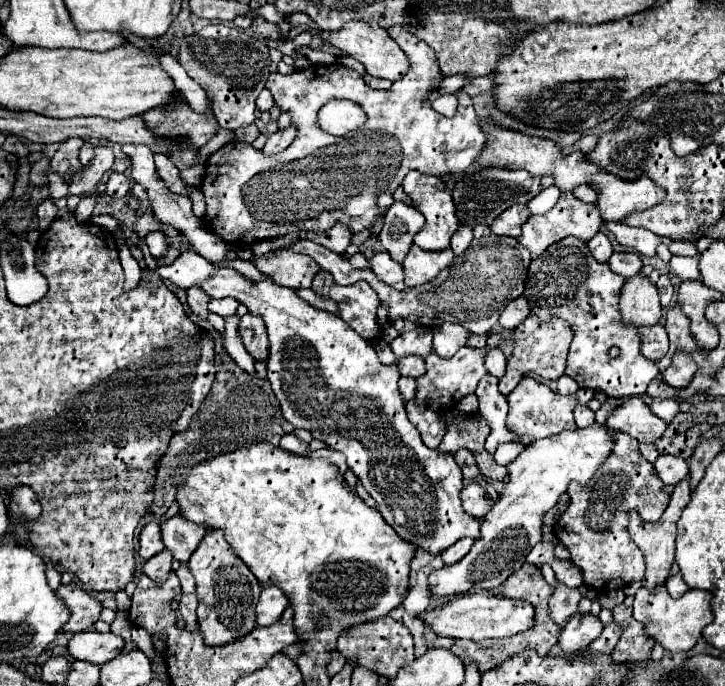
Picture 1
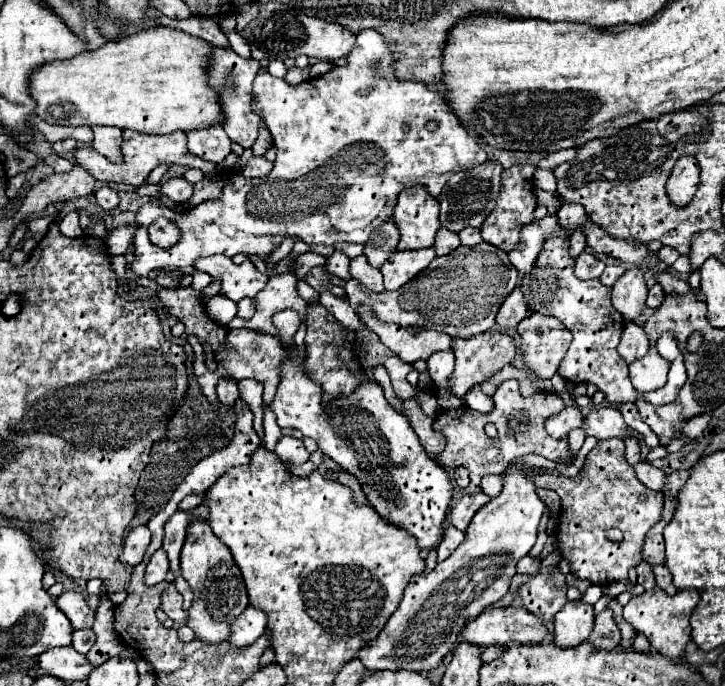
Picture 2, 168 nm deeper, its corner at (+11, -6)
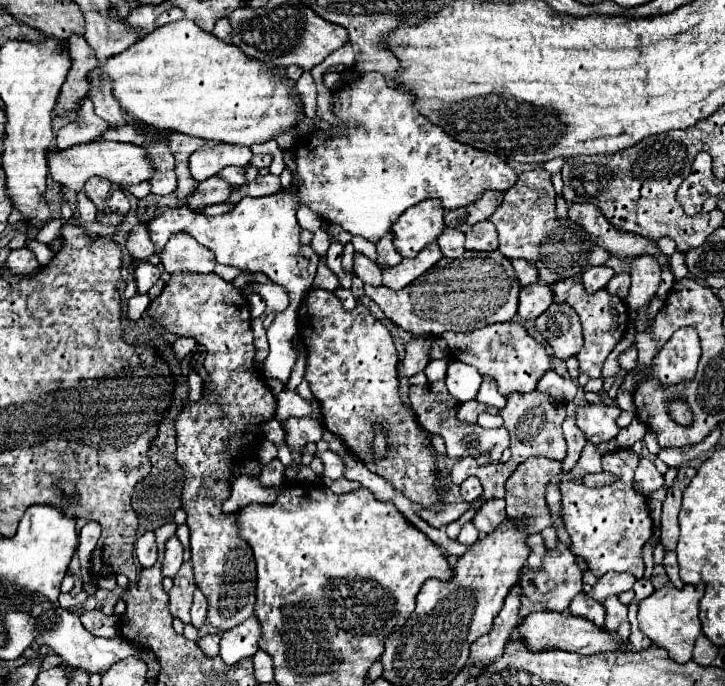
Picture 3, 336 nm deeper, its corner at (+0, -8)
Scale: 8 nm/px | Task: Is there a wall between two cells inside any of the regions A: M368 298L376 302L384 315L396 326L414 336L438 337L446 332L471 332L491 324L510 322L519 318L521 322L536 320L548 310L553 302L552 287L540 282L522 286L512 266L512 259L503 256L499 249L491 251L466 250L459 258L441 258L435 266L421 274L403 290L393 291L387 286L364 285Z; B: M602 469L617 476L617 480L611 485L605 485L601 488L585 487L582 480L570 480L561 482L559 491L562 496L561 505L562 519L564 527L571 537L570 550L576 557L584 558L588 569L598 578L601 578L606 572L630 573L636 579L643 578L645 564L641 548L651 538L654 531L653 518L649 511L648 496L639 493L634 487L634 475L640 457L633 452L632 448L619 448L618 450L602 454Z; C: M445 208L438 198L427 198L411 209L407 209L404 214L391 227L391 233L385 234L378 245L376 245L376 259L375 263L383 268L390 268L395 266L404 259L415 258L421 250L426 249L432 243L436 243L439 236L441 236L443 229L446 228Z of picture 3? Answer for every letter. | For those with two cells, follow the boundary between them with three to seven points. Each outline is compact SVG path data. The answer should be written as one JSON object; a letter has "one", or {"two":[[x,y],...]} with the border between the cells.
{"A":{"two":[[522,286],[517,296],[517,317]]},"B":"one","C":{"two":[[391,232],[396,250],[403,259]]}}

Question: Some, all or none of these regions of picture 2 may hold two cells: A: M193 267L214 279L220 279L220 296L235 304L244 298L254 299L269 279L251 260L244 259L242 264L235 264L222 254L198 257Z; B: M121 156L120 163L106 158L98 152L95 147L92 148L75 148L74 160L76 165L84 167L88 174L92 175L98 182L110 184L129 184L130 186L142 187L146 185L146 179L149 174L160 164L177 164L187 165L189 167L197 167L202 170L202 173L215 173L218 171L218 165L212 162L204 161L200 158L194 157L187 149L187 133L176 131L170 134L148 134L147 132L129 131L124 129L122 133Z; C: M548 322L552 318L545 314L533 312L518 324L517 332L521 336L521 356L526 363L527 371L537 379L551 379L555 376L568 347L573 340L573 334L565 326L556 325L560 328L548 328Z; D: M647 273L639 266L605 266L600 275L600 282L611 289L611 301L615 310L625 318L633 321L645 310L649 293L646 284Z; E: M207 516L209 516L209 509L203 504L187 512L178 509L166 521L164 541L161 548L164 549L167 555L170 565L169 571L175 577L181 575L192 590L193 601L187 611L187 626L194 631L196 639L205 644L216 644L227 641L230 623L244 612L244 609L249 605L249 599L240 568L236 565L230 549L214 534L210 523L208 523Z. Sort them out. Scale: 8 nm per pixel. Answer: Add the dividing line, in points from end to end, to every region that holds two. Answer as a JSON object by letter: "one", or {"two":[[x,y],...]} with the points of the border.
{"A":"one","B":"one","C":"one","D":{"two":[[626,266],[619,277],[611,288]]},"E":{"two":[[206,519],[193,515],[187,523],[183,545],[179,552],[178,566],[181,574]]}}

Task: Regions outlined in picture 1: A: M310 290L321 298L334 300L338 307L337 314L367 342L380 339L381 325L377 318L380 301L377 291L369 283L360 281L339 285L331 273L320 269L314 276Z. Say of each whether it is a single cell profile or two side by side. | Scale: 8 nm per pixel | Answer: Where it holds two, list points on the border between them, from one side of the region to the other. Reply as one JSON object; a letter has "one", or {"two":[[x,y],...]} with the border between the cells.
{"A":"one"}

